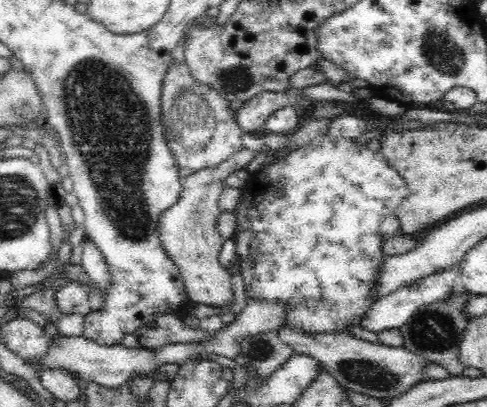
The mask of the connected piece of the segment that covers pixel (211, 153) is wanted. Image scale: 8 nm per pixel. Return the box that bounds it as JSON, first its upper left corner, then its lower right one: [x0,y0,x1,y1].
[162,61,245,172]

